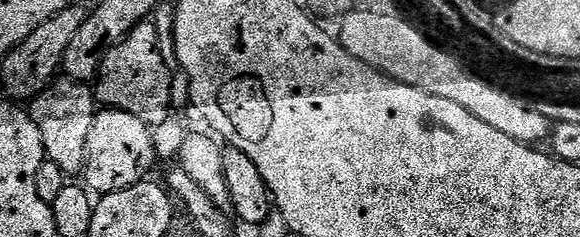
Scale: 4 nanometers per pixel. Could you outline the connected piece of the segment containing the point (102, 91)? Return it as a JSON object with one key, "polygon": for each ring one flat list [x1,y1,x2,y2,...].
{"polygon":[[155,22,139,23,116,46,111,47,100,66,94,94,105,108,125,111,143,123,157,125,167,121,168,111,173,110,172,77,162,61,162,53,158,53]]}

